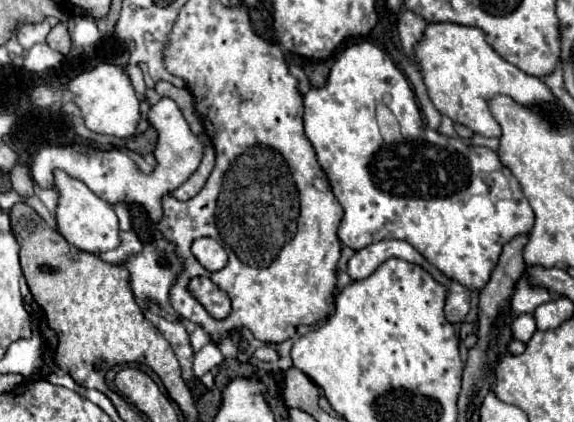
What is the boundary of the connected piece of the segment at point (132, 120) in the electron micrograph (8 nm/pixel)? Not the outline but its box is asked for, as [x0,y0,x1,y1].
[67,63,139,137]

